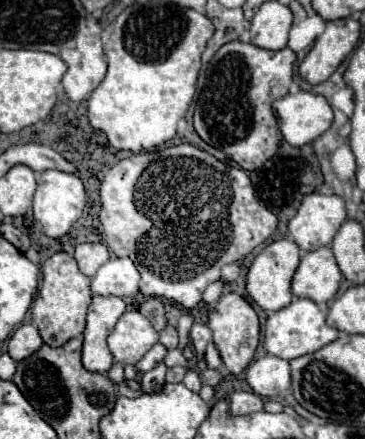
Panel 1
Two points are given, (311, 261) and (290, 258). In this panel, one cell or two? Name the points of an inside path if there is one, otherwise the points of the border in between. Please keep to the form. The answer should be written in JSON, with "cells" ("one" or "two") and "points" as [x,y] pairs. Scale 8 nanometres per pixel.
{"cells":"two","points":[[295,297],[294,293],[292,292],[291,285],[294,274],[296,273],[298,266],[300,265],[302,252]]}

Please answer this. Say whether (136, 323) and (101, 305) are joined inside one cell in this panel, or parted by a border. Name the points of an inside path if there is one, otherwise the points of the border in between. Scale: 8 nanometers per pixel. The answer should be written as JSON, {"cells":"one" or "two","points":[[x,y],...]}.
{"cells":"two","points":[[115,362],[113,354],[108,348],[107,339],[114,331],[122,314],[129,307]]}

